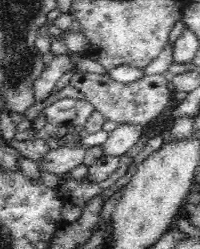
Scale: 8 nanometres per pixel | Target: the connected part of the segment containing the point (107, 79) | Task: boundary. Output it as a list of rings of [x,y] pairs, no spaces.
[[[74,71],[74,75],[70,79],[70,83],[55,94],[51,94],[42,102],[35,102],[28,112],[24,112],[24,118],[33,123],[35,118],[47,106],[62,98],[77,98],[78,100],[87,100],[94,107],[95,111],[104,115],[105,120],[112,120],[117,124],[134,123],[139,125],[146,125],[152,122],[156,116],[166,108],[166,104],[170,102],[173,96],[172,91],[168,88],[168,80],[165,74],[150,74],[144,75],[140,80],[124,84],[118,82],[108,73],[98,74],[90,72]]]

